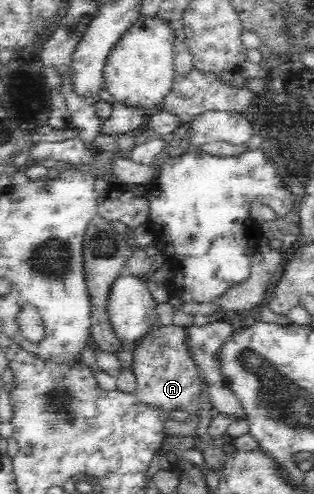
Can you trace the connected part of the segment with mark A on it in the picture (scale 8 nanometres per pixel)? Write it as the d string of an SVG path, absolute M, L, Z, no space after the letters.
M172 323L155 326L133 346L132 366L137 384L134 393L140 402L167 414L183 410L191 416L200 411L201 380L186 343L183 327Z

